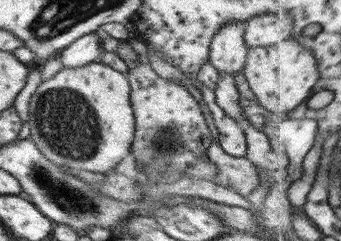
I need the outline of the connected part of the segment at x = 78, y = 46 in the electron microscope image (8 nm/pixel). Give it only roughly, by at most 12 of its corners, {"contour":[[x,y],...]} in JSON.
{"contour":[[96,32],[76,39],[58,55],[63,68],[96,62],[103,43]]}

